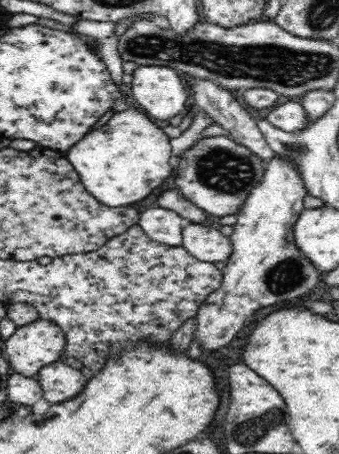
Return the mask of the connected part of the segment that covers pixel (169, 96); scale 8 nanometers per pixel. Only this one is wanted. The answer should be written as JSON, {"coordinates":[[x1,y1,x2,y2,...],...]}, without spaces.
{"coordinates":[[147,65,139,66,132,75,131,95,150,119,157,123,169,121,189,109,189,87,176,70]]}

